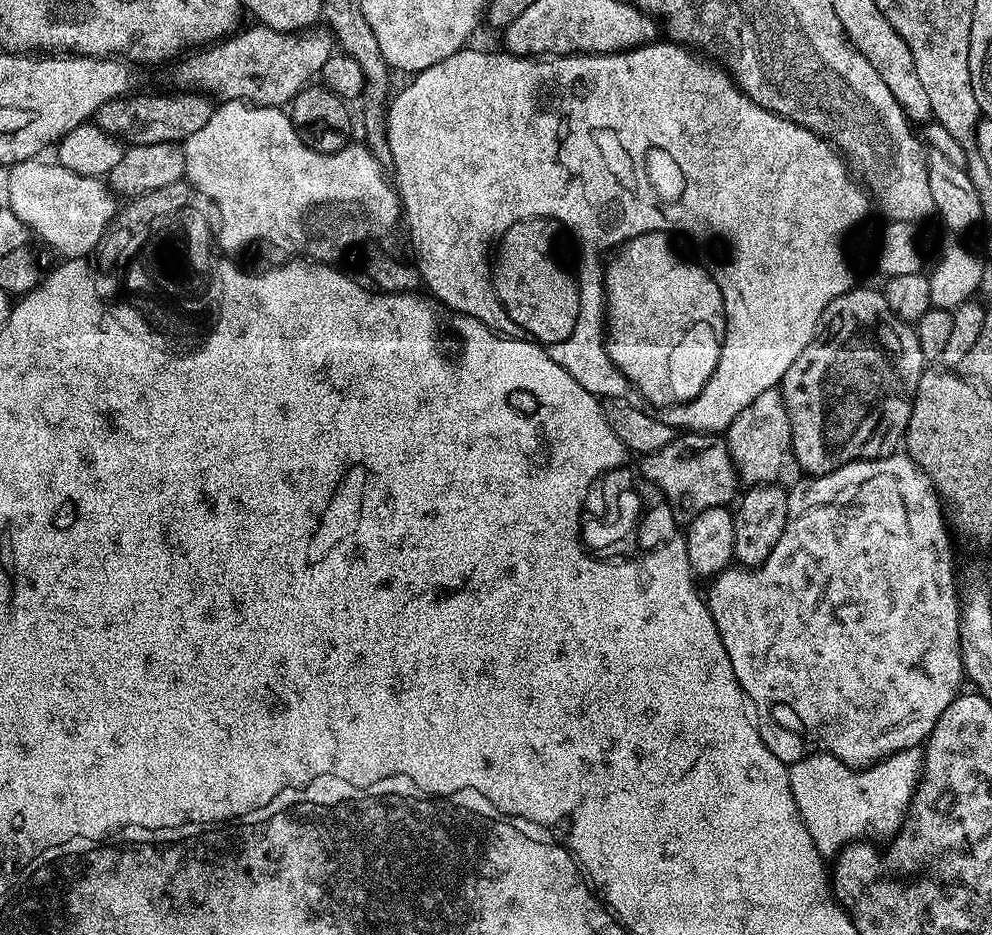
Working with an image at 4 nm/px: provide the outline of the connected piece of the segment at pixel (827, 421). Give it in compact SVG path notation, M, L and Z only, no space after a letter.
M853 286L826 306L820 323L822 327L812 337L806 350L794 358L790 370L786 370L778 385L790 414L791 455L796 455L804 471L801 473L809 477L825 476L850 462L880 460L883 456L893 455L901 447L910 422L916 387L920 375L926 371L915 327L896 317L879 287Z

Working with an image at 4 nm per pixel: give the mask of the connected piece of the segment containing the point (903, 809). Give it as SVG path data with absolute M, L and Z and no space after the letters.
M919 747L903 748L901 752L887 756L876 764L869 764L866 768L852 768L827 754L809 754L791 765L788 769L790 790L794 794L802 822L810 838L814 838L814 846L818 846L820 855L835 858L848 845L857 843L861 838L871 837L868 836L871 832L881 832L887 838L895 837L901 831L912 807L912 797L916 795L921 781L921 767L922 752Z

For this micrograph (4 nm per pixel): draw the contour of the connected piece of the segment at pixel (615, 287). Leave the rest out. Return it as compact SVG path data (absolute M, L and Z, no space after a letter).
M647 232L626 241L613 255L617 256L607 261L604 274L608 356L653 409L685 404L702 391L718 366L724 334L722 290L705 267L690 264L672 252L668 240L663 232Z

